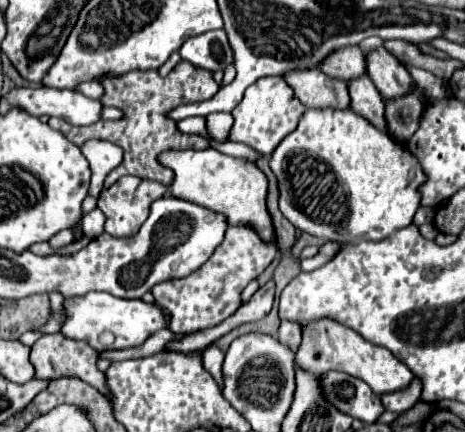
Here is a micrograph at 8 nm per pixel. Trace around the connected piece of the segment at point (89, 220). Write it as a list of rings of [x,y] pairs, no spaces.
[[[100,209],[90,211],[90,215],[86,215],[82,219],[82,227],[84,227],[86,237],[90,237],[90,239],[98,237],[104,231],[104,215],[102,215],[102,211]]]

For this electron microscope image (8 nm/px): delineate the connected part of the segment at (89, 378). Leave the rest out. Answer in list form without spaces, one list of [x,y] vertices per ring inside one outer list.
[[[62,333],[54,335],[42,335],[34,347],[32,347],[32,365],[36,367],[36,377],[38,379],[58,379],[64,375],[74,375],[92,387],[96,387],[100,393],[106,395],[106,385],[104,385],[104,373],[96,369],[98,361],[98,351],[92,349],[86,341],[70,341],[68,337],[62,337]]]

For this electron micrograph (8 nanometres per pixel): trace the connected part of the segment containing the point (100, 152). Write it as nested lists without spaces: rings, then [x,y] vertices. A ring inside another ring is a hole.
[[[86,141],[86,145],[82,145],[82,153],[90,163],[94,179],[94,183],[90,183],[88,195],[98,197],[106,173],[110,173],[122,161],[122,149],[110,141]]]

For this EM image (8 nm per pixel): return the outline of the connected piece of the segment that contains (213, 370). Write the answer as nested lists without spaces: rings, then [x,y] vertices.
[[[208,347],[202,351],[204,357],[204,367],[206,371],[214,377],[214,381],[218,381],[220,389],[222,389],[222,361],[224,361],[224,353],[218,347]]]

